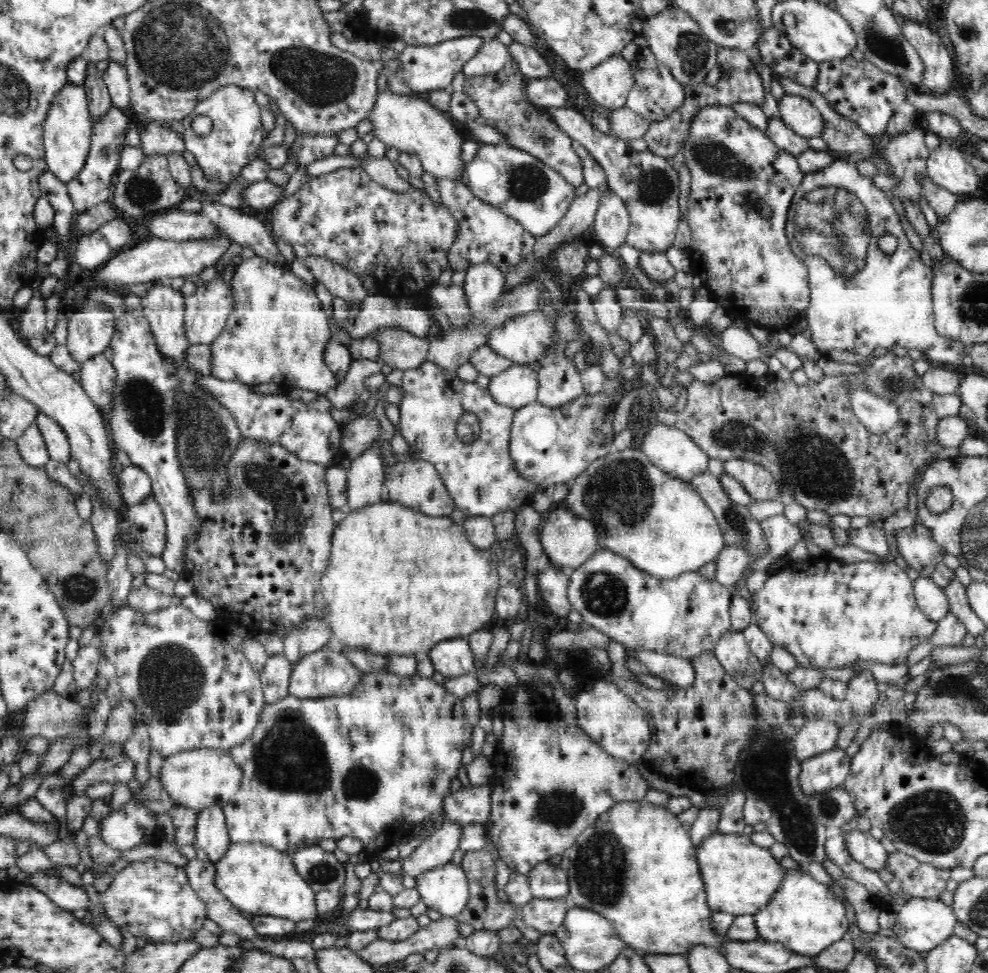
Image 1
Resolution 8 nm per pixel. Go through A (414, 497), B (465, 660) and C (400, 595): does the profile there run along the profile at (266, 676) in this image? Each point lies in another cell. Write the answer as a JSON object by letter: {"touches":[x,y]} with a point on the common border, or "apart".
{"A":"apart","B":"apart","C":"apart"}

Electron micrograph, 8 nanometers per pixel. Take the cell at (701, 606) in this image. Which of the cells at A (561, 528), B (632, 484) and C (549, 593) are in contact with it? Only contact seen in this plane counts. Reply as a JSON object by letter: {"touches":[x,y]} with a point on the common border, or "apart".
{"A":{"touches":[588,558]},"B":{"touches":[642,569]},"C":{"touches":[567,593]}}

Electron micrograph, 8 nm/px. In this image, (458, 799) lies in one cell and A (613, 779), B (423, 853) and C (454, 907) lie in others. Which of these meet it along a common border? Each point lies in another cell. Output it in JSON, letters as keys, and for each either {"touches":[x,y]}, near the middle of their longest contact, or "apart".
{"A":{"touches":[491,805]},"B":{"touches":[454,822]},"C":"apart"}

